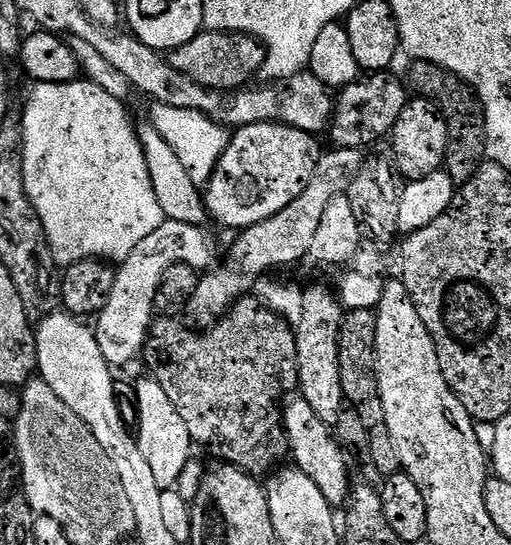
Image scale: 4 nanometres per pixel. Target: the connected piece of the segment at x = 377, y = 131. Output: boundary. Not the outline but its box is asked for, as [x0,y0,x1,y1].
[327,70,411,150]

